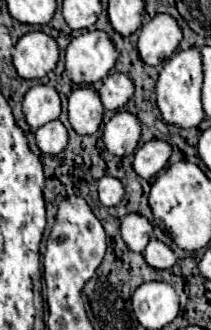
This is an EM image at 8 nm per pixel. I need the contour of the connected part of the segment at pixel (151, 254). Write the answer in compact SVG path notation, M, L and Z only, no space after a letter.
M151 239L143 255L145 255L145 261L147 261L151 267L155 267L155 269L169 269L169 267L173 267L175 261L177 261L177 257L175 257L175 253L171 251L171 247L169 247L167 243L159 241L159 239Z

